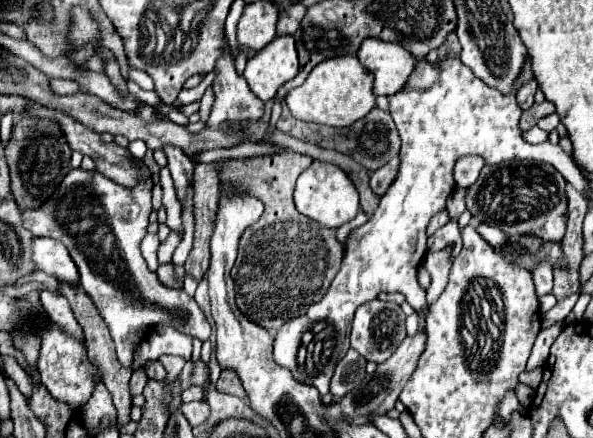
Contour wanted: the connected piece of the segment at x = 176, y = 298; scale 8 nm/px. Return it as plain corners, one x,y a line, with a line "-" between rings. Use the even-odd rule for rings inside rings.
138,160
138,166
142,170
142,182
134,188
124,188
100,172
84,172
82,168
70,170
68,176
62,180
62,184
56,188
54,196
48,198
48,202
44,202
40,208
28,208
22,212
24,226
34,236
48,236
48,238
60,240
68,248
80,272
80,286
90,294
90,298
100,310
100,316
106,320
112,332
112,340
116,344
118,360
126,368
132,366
132,346
140,340
138,332
144,326
162,322
162,324
174,326
176,330
184,334
198,338
200,342
206,342
210,338
210,324
204,312
200,310
200,306
196,304
196,300
188,296
184,290
172,290
172,288
162,286
158,276
148,270
140,254
140,242
146,236
148,216
152,212
152,204
150,204
152,182
150,182
150,170
140,160

